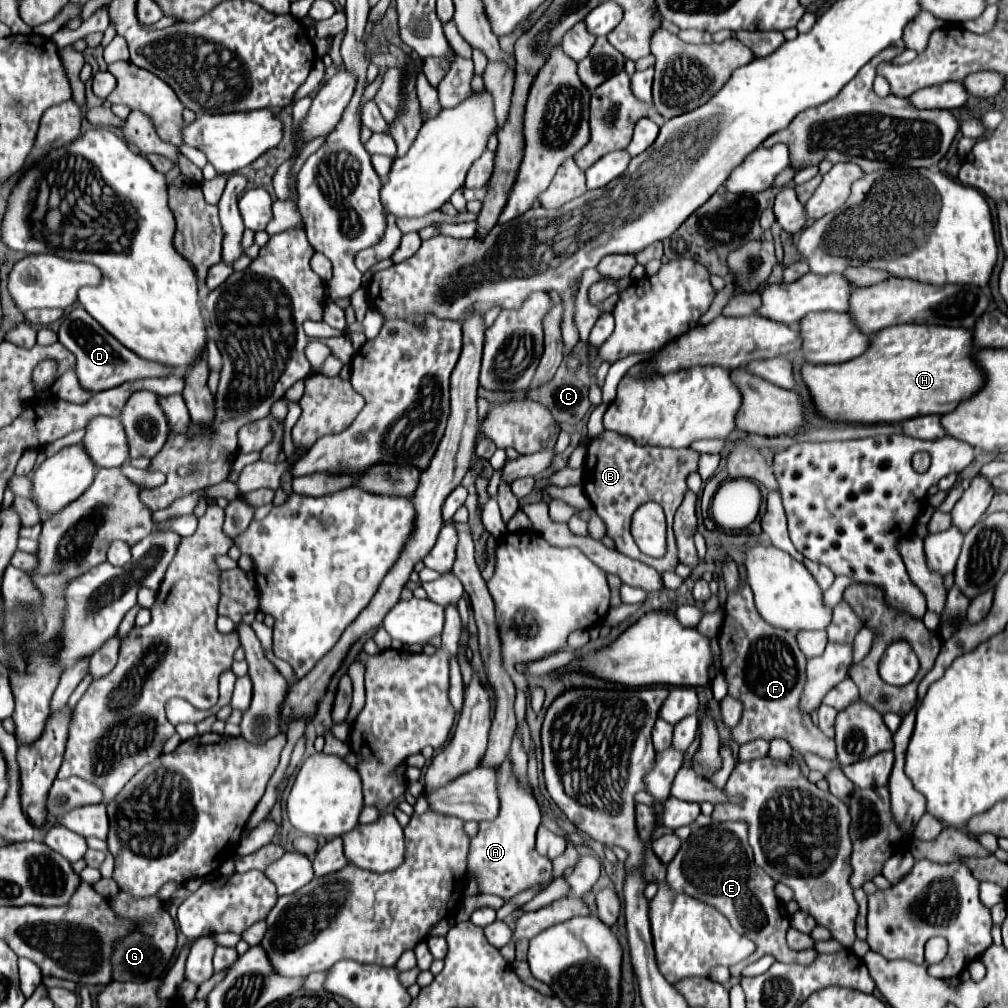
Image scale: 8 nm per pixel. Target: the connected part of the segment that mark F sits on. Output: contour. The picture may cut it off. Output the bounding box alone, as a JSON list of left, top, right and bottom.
[719,564,835,760]

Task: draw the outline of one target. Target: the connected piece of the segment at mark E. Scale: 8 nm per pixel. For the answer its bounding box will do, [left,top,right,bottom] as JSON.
[665,820,817,978]

